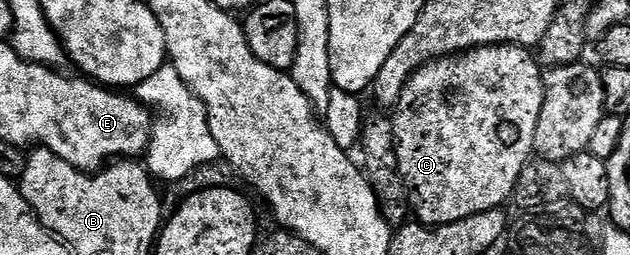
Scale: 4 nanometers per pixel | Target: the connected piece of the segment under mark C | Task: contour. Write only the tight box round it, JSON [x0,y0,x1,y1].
[392,44,545,226]

